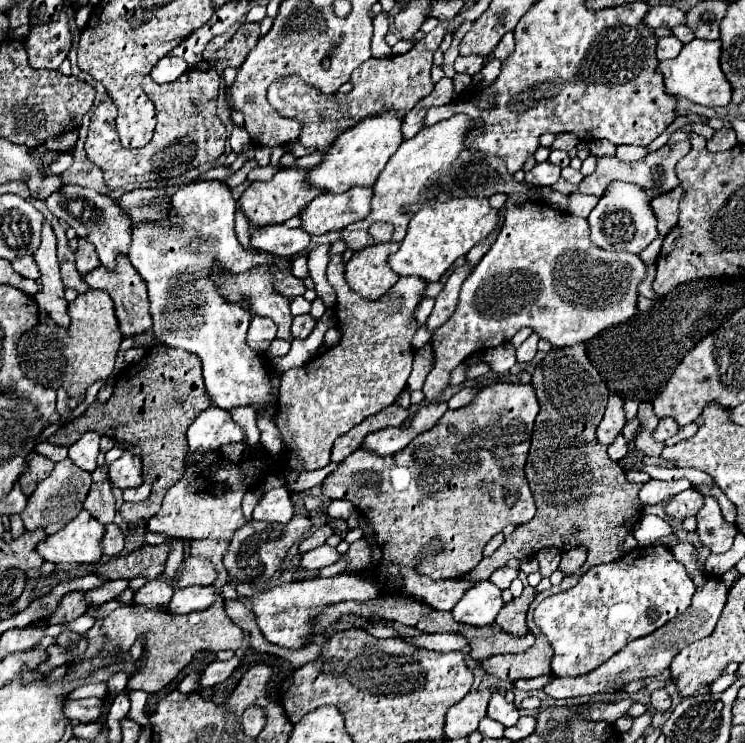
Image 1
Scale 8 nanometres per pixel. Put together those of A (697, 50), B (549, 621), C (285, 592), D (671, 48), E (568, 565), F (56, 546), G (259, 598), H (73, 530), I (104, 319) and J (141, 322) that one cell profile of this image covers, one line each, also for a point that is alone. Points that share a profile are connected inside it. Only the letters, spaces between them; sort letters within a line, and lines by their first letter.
A
B
C G
D
E
F H
I
J

